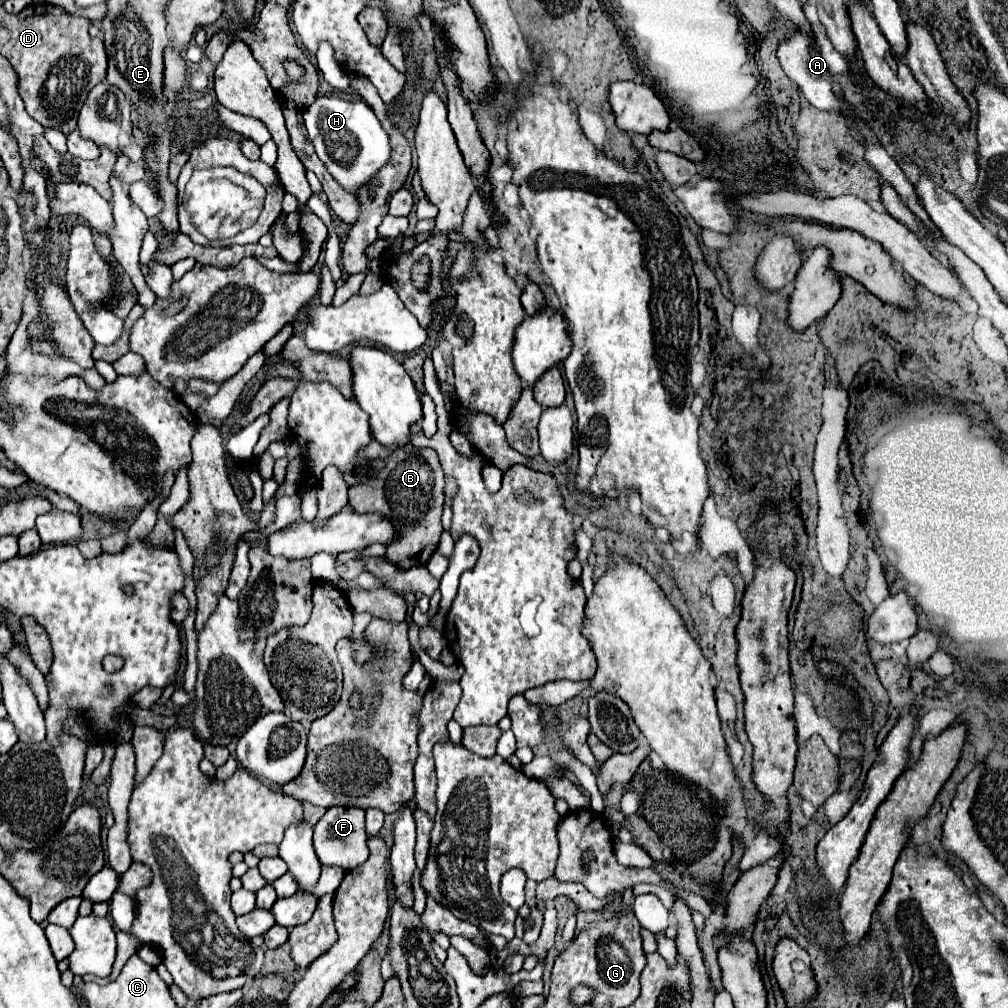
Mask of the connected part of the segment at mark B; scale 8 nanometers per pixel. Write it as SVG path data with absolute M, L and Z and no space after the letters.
M404 447L392 451L386 459L386 469L380 479L370 479L368 483L350 487L350 505L356 513L384 513L392 525L398 529L400 537L388 547L388 561L400 569L426 565L430 555L436 551L442 533L442 507L444 507L444 473L436 451Z

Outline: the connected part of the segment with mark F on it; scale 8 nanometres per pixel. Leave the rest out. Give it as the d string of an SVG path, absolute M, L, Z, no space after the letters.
M332 807L314 825L314 849L322 865L338 865L350 871L368 859L368 835L364 829L364 809L358 807Z

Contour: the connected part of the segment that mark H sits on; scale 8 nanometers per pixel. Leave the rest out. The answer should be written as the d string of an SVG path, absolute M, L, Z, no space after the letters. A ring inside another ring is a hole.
M318 95L316 103L304 111L304 125L318 157L328 167L330 175L350 193L356 193L356 189L368 183L372 175L388 161L388 135L380 127L380 121L376 119L370 105L366 105L362 99L348 101L340 97Z

